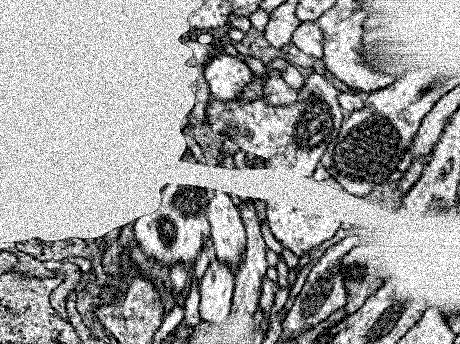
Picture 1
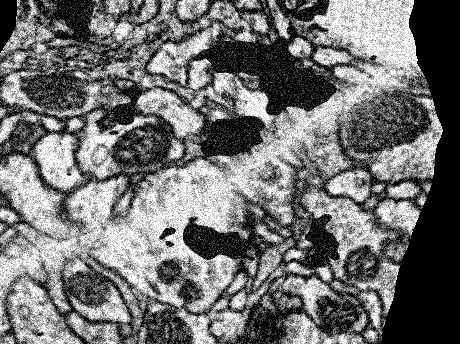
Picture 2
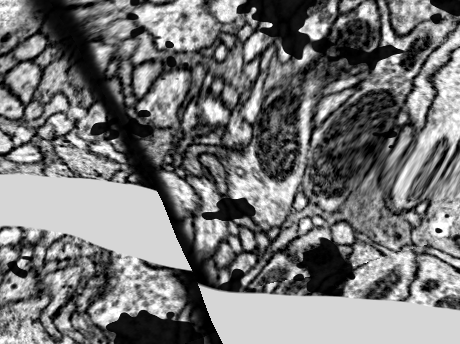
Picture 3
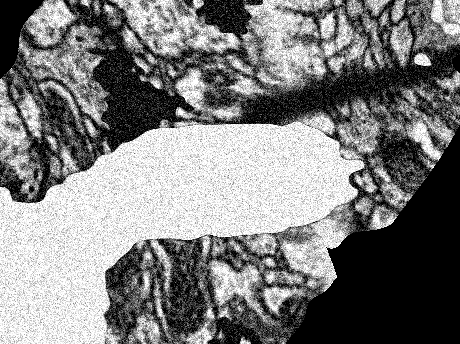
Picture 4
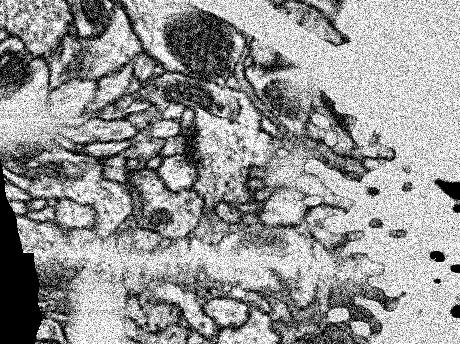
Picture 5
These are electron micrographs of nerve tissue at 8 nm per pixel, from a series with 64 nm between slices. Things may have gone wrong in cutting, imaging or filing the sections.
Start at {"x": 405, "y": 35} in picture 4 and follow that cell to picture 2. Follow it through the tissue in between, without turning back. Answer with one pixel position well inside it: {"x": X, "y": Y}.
{"x": 299, "y": 47}

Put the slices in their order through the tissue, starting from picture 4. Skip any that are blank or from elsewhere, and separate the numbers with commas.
4, 3, 1, 5, 2

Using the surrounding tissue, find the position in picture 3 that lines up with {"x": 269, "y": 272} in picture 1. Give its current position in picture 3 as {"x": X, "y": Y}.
{"x": 234, "y": 244}

